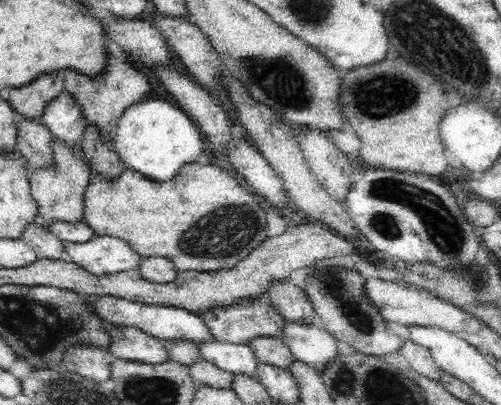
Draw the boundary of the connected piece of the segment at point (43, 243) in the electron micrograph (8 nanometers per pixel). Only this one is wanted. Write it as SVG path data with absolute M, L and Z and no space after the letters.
M33 223L27 225L21 239L25 240L39 259L66 259L65 245L53 232Z

